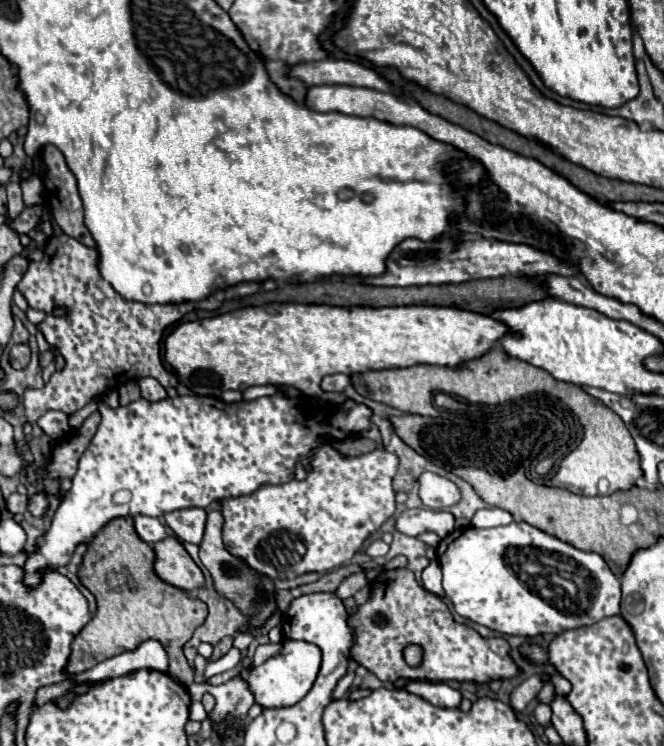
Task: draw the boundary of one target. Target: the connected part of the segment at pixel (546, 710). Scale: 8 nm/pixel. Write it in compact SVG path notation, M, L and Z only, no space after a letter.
M541 702L541 704L535 708L535 720L537 720L543 728L551 726L551 706Z

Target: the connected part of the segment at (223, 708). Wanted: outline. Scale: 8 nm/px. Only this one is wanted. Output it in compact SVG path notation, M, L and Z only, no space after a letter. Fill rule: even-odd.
M241 674L235 676L235 678L229 678L227 682L223 682L219 686L211 686L209 682L191 684L189 690L207 690L215 698L215 710L211 712L213 726L217 726L219 722L223 722L227 714L237 716L239 722L241 722L241 726L243 726L247 710L255 704L253 692L251 692L247 680Z

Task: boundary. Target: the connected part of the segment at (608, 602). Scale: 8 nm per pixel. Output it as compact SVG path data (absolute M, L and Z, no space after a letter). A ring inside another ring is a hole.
M511 522L507 526L487 530L473 526L457 528L439 542L437 562L443 570L445 596L451 600L455 612L501 634L561 634L619 614L621 582L599 554L577 550L525 522Z

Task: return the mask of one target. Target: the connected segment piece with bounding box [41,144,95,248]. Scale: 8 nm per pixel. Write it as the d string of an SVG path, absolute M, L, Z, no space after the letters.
M49 144L41 150L41 158L47 164L45 190L47 204L55 216L55 222L67 236L93 248L95 240L83 224L83 208L77 192L77 180L73 172L67 168L63 154Z

